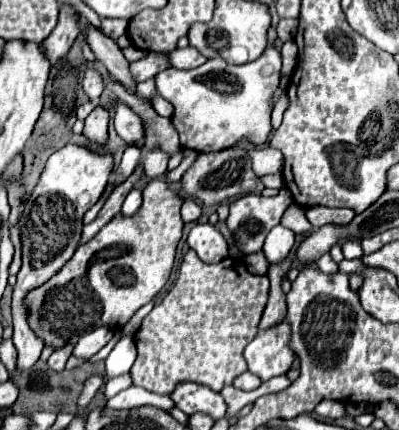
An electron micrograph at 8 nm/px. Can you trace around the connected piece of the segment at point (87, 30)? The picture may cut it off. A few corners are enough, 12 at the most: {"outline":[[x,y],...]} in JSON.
{"outline":[[81,23],[97,63],[133,91],[129,61],[119,45]]}

